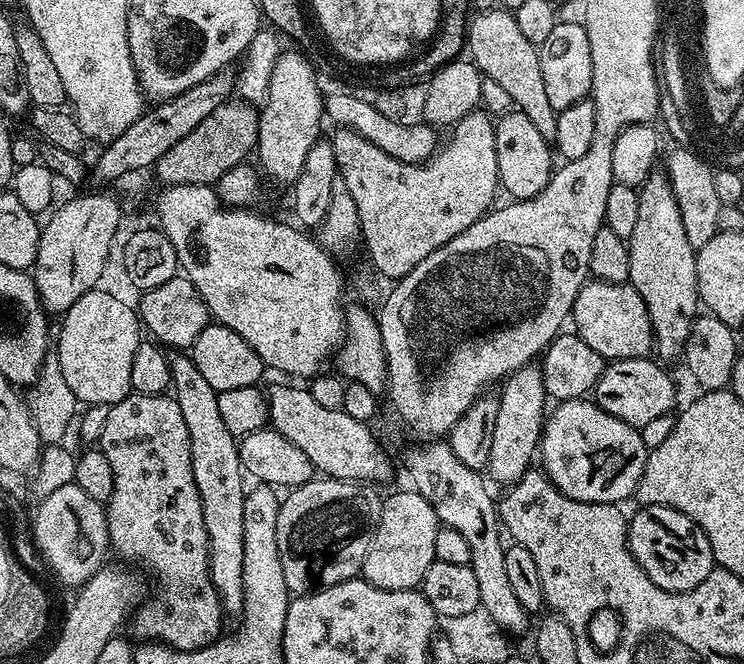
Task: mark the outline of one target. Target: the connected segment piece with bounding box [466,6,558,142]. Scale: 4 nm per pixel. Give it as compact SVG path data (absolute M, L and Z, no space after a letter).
M499 6L481 11L471 17L468 25L467 55L473 64L480 69L487 79L499 82L510 94L513 105L534 126L538 126L538 134L550 142L556 139L558 113L550 106L546 94L546 86L542 83L542 66L540 65L540 49L522 34L515 15Z

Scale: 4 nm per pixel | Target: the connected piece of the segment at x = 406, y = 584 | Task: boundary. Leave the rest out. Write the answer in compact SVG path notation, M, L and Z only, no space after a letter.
M407 491L396 492L383 501L376 533L370 542L370 550L366 550L363 579L382 590L419 589L424 583L426 570L430 570L437 560L434 538L438 538L438 530L442 527L440 519L434 506L430 506L420 492Z

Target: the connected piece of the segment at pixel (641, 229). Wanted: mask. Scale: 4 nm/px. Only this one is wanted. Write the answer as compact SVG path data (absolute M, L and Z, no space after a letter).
M653 170L638 191L638 223L634 225L634 234L626 237L630 258L627 283L638 290L642 302L646 302L652 323L655 355L661 361L672 360L675 356L677 359L684 355L686 338L690 338L690 326L701 307L696 285L697 249L692 248L690 238L686 238L682 210L678 210L672 183L663 171Z

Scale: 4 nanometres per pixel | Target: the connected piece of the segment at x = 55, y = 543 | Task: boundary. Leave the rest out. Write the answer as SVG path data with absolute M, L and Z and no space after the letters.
M74 482L54 490L43 497L39 504L38 512L32 518L36 547L45 565L53 570L64 585L72 587L72 590L79 589L105 563L104 556L110 548L107 511Z

